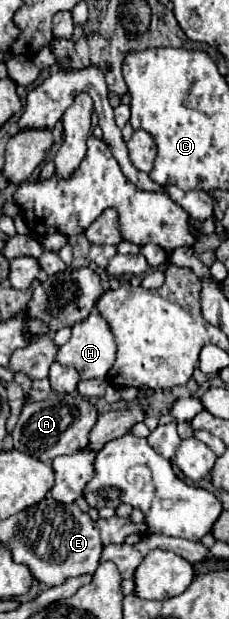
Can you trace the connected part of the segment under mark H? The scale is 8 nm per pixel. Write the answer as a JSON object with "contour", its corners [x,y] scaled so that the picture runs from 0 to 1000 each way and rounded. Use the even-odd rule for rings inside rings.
{"contour":[[[402,502],[393,512],[358,522],[332,522],[314,528],[314,544],[306,551],[262,561],[245,583],[288,593],[323,593],[349,603],[349,612],[419,612],[419,609],[463,609],[480,593],[498,590],[507,580],[507,551],[498,541],[454,519],[454,512],[428,502]]]}

